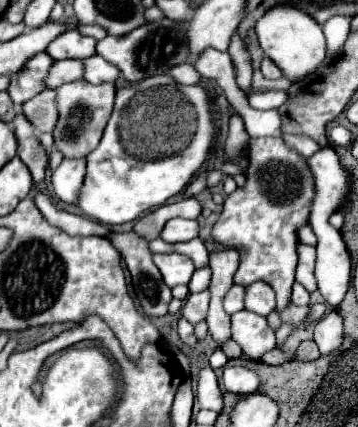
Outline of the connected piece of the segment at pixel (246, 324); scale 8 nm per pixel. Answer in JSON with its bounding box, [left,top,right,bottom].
[231,310,275,360]

